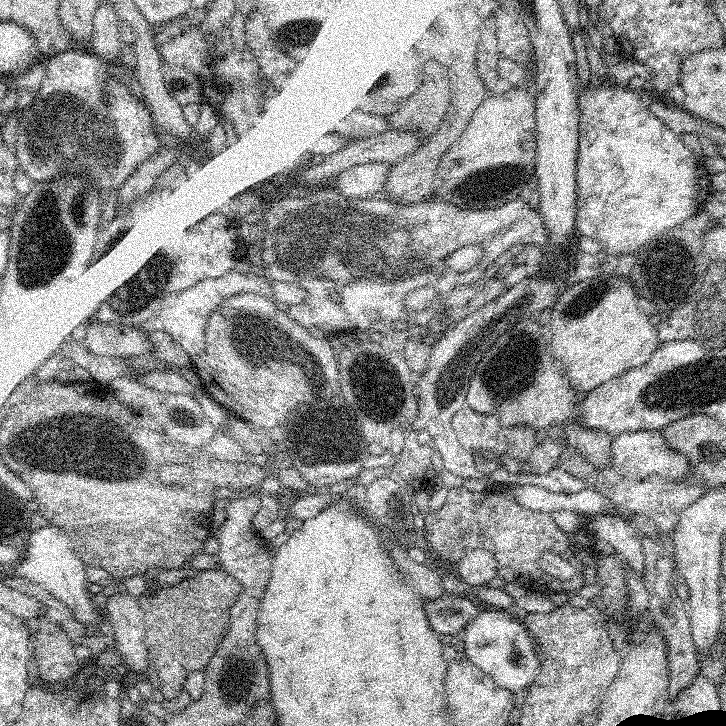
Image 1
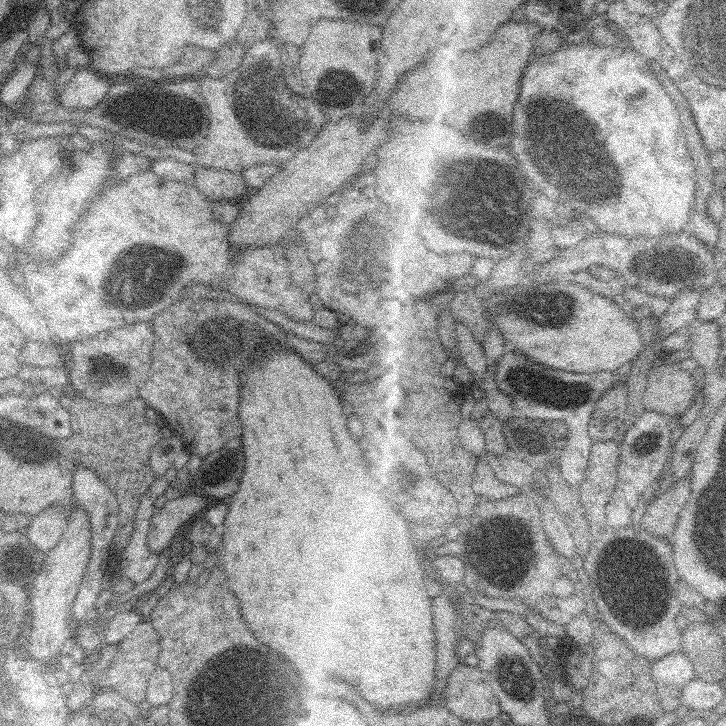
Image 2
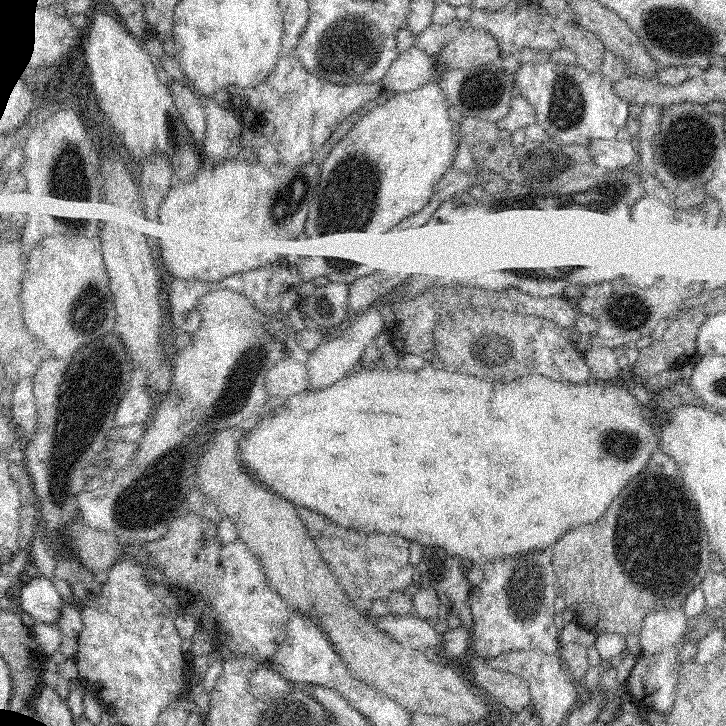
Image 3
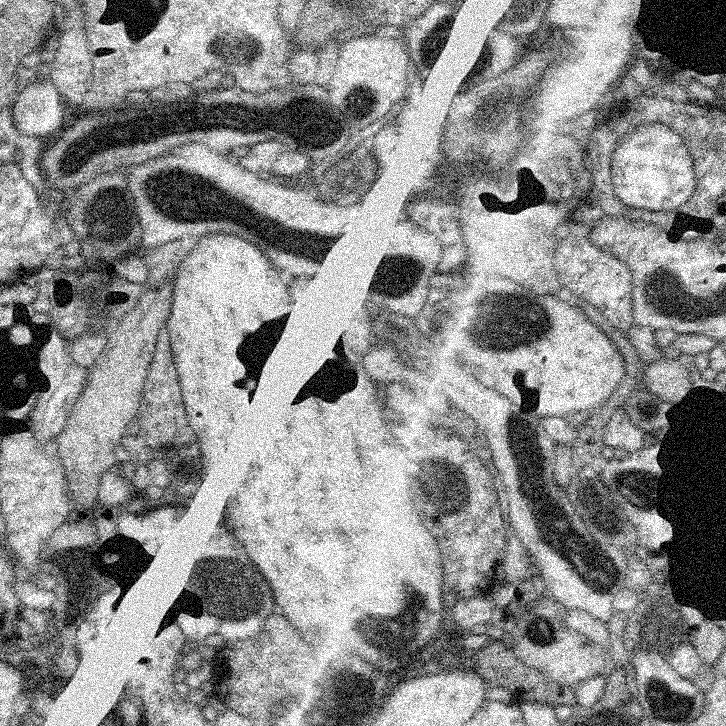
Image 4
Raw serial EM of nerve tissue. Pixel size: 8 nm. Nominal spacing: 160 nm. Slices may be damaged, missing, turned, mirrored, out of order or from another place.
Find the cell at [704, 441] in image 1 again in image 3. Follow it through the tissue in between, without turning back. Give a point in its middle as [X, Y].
[471, 47]

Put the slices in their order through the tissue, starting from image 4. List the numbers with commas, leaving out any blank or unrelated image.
4, 3, 2, 1

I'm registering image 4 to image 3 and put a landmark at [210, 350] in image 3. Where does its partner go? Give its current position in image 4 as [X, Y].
[327, 214]

